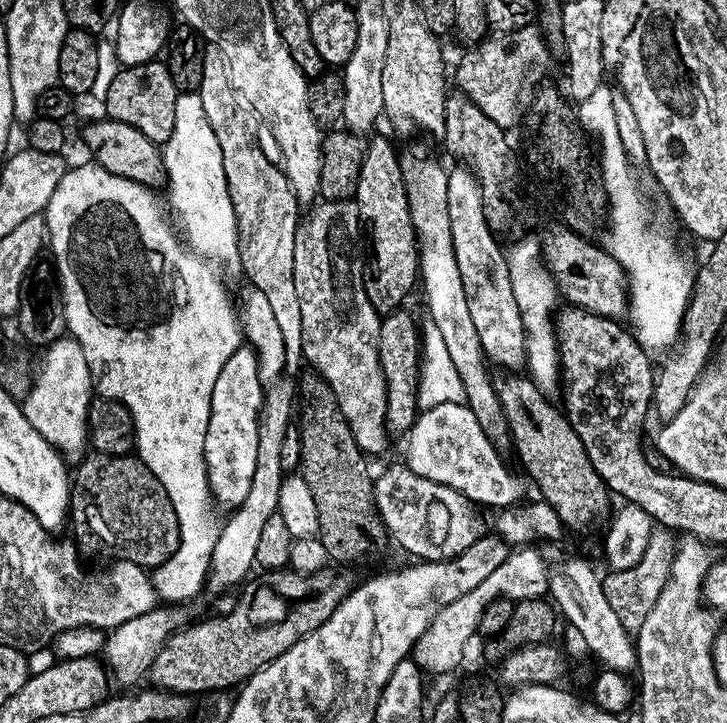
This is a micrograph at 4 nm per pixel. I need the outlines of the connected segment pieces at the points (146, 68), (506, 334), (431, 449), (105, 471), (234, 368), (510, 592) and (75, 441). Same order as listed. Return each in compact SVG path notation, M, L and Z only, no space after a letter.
M154 59L142 65L121 67L120 73L104 92L104 108L111 119L126 122L134 130L142 130L157 146L164 146L174 130L175 102L178 89L168 73L167 63Z
M463 166L451 169L448 172L446 200L450 210L450 234L454 242L454 258L458 260L458 274L462 276L462 290L466 294L466 307L470 310L470 322L474 322L474 327L478 330L478 338L482 342L484 355L493 365L501 364L504 370L523 369L526 357L524 355L522 314L518 310L518 302L514 302L514 290L505 249L503 247L500 249L500 244L496 241L495 234L492 233L495 232L493 225L489 224L484 213L482 190L476 181L476 175Z
M443 404L433 408L423 409L417 415L414 426L406 433L408 440L408 460L406 466L414 474L422 478L432 479L434 482L444 483L446 486L453 487L465 495L476 506L489 504L493 510L503 510L509 506L515 505L521 498L520 480L504 465L501 449L496 448L490 442L478 426L478 418L469 410L467 404Z
M92 450L80 462L70 480L70 520L72 516L77 538L84 544L101 544L113 552L113 557L134 562L139 568L159 569L180 545L178 518L162 482L158 482L158 478L154 478L144 463L132 454L111 456Z
M249 346L236 348L234 354L226 358L226 366L222 366L217 380L214 381L214 394L210 398L210 422L206 426L204 447L204 461L213 501L217 505L225 504L228 510L234 510L240 505L250 491L250 482L254 478L254 461L258 458L258 418L260 408L264 405L265 391L266 388L260 384L258 378L258 358L255 350Z
M520 546L509 551L506 562L486 578L486 582L478 582L470 594L462 594L454 602L442 606L436 611L436 617L428 623L426 629L416 643L412 645L410 658L425 673L448 672L460 664L464 656L464 647L477 635L476 627L490 602L495 600L539 600L548 592L549 565L535 552L532 546Z
M70 334L47 345L43 352L44 361L38 364L32 388L22 400L24 416L30 426L34 426L34 430L38 430L46 442L50 442L50 446L57 448L65 457L79 457L89 447L88 407L94 398L94 385L86 366L86 354L82 354L82 346Z

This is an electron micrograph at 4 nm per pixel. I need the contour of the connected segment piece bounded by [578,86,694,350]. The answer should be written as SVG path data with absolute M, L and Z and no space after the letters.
M601 86L594 90L594 94L590 94L590 98L578 104L581 122L600 139L598 172L608 195L608 215L602 247L619 262L628 276L626 320L632 335L646 350L668 350L680 338L684 311L692 296L694 272L691 267L688 269L687 262L680 257L670 237L660 232L648 232L648 212L644 209L636 176L632 173L634 168L622 146L622 138L618 138L618 121L614 119L612 94L611 87Z

